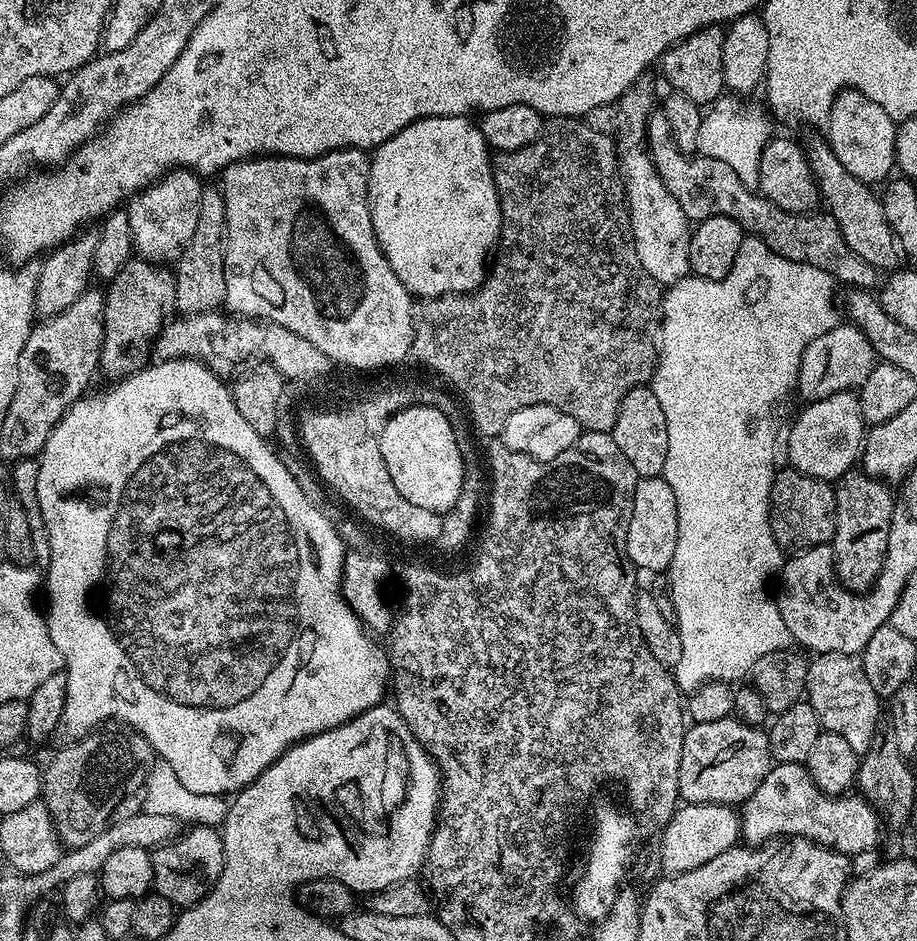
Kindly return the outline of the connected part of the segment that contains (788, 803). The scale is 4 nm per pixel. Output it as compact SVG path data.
M777 763L768 771L766 778L762 782L762 786L758 786L758 790L754 790L754 794L750 794L750 798L745 800L742 807L739 809L740 814L740 831L743 839L747 841L749 845L759 846L766 844L770 840L777 838L791 838L793 836L801 836L803 840L814 840L817 844L825 844L827 848L834 848L838 852L843 852L845 856L851 858L854 854L862 854L862 850L870 850L876 848L879 845L880 840L880 828L882 829L882 821L879 812L864 799L863 795L845 794L839 798L835 796L828 796L822 790L818 790L818 786L812 781L812 776L809 774L807 767L804 764L782 764Z

